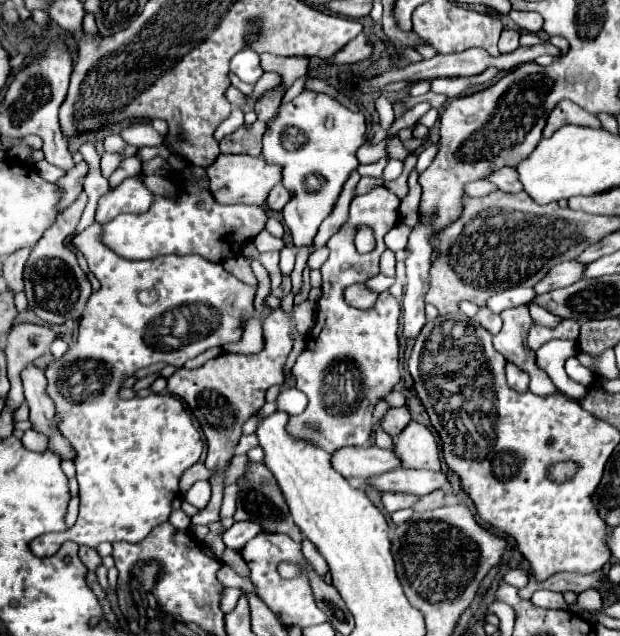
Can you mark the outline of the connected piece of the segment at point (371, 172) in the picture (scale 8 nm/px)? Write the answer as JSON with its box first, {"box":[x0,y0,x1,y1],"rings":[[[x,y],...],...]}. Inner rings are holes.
{"box":[358,158,386,178],"rings":[[[380,158],[378,162],[374,162],[370,166],[358,166],[358,172],[360,172],[360,176],[374,176],[374,178],[378,178],[384,168],[386,168],[386,158]]]}

